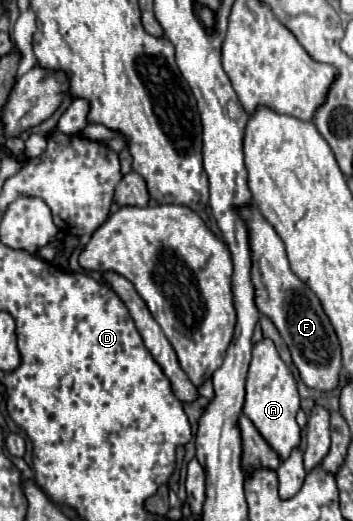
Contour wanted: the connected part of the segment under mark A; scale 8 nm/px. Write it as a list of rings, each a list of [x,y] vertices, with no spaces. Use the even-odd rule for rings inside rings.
[[[270,338],[258,340],[252,348],[252,362],[246,380],[244,414],[254,422],[258,432],[266,438],[266,442],[278,452],[282,460],[292,452],[292,448],[300,446],[300,426],[294,420],[298,410],[300,410],[300,394],[290,366],[284,364]]]

